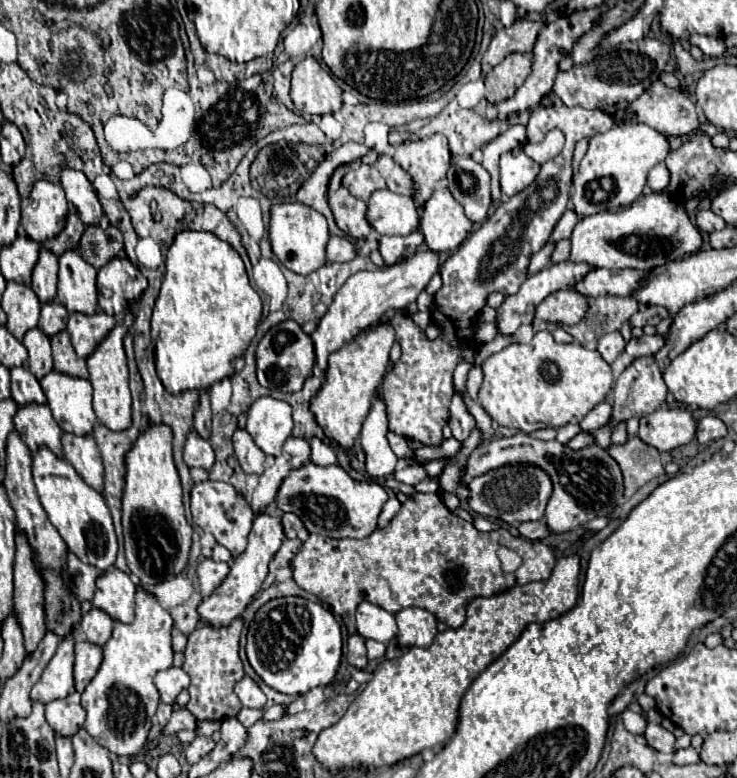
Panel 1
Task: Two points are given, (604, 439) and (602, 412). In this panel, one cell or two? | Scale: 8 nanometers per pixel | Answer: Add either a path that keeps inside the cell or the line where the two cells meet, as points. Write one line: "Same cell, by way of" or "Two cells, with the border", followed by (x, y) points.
Two cells, with the border (590, 432), (600, 429), (601, 427), (604, 427), (611, 420)

